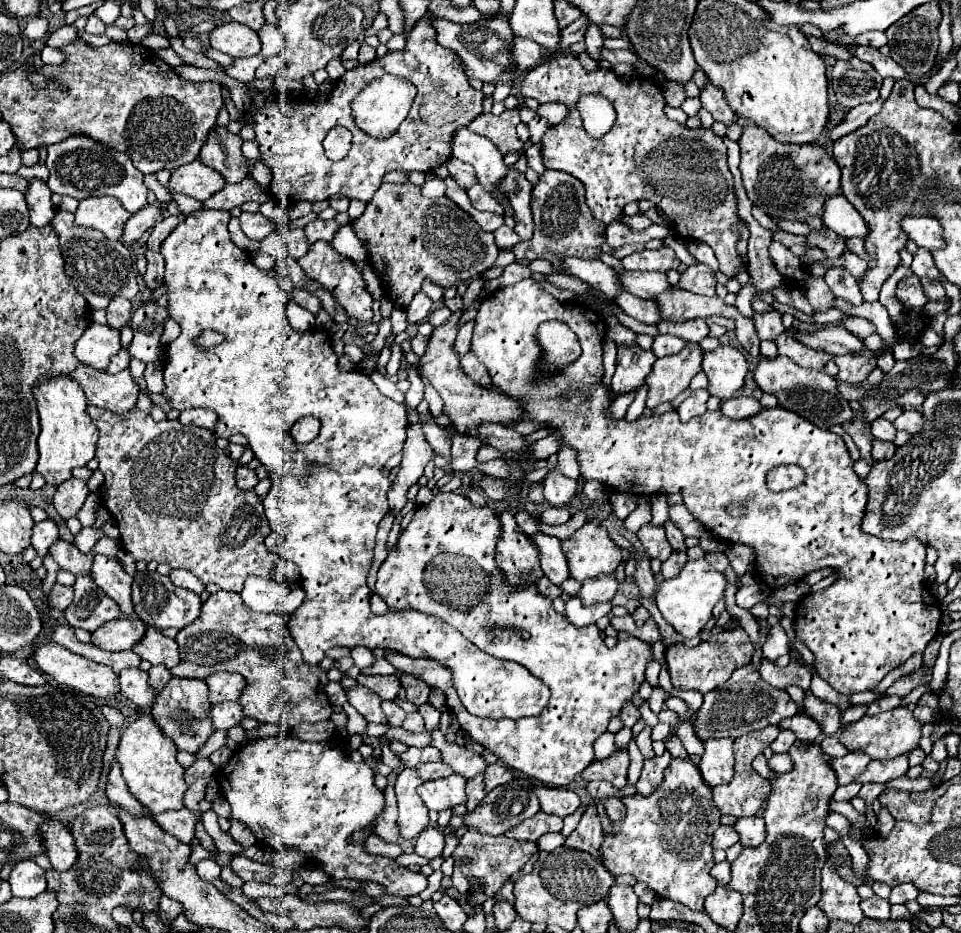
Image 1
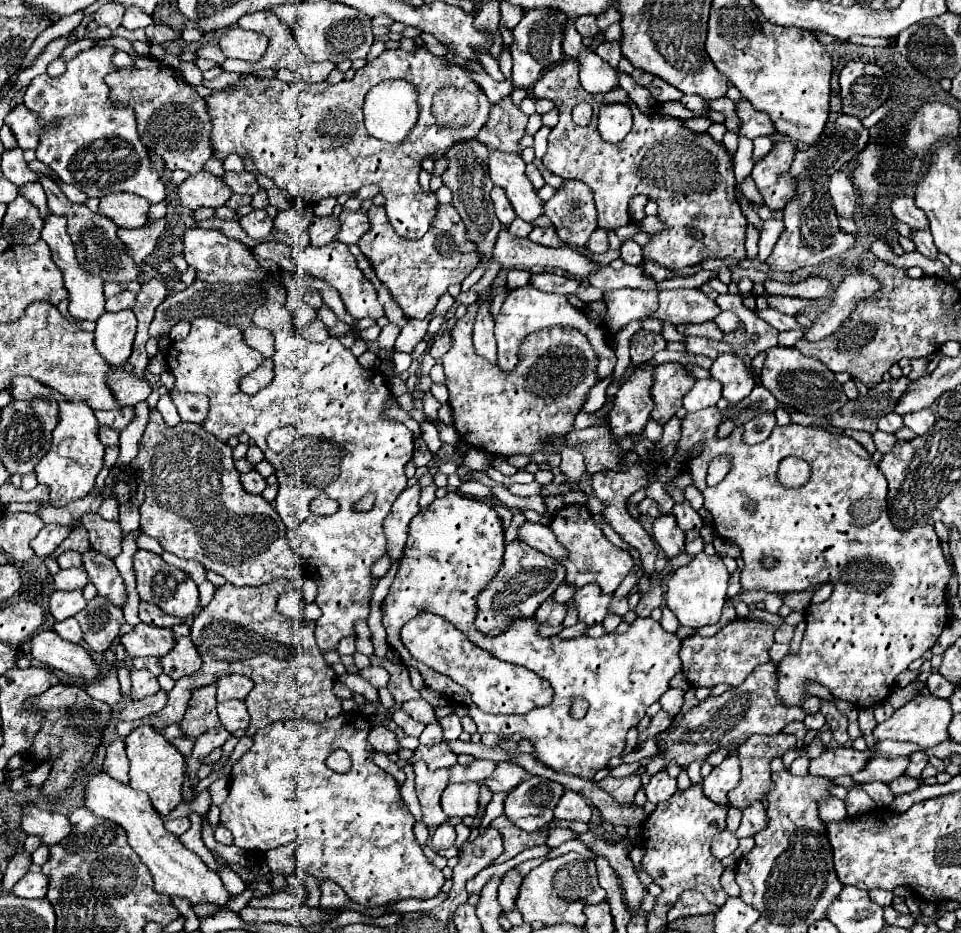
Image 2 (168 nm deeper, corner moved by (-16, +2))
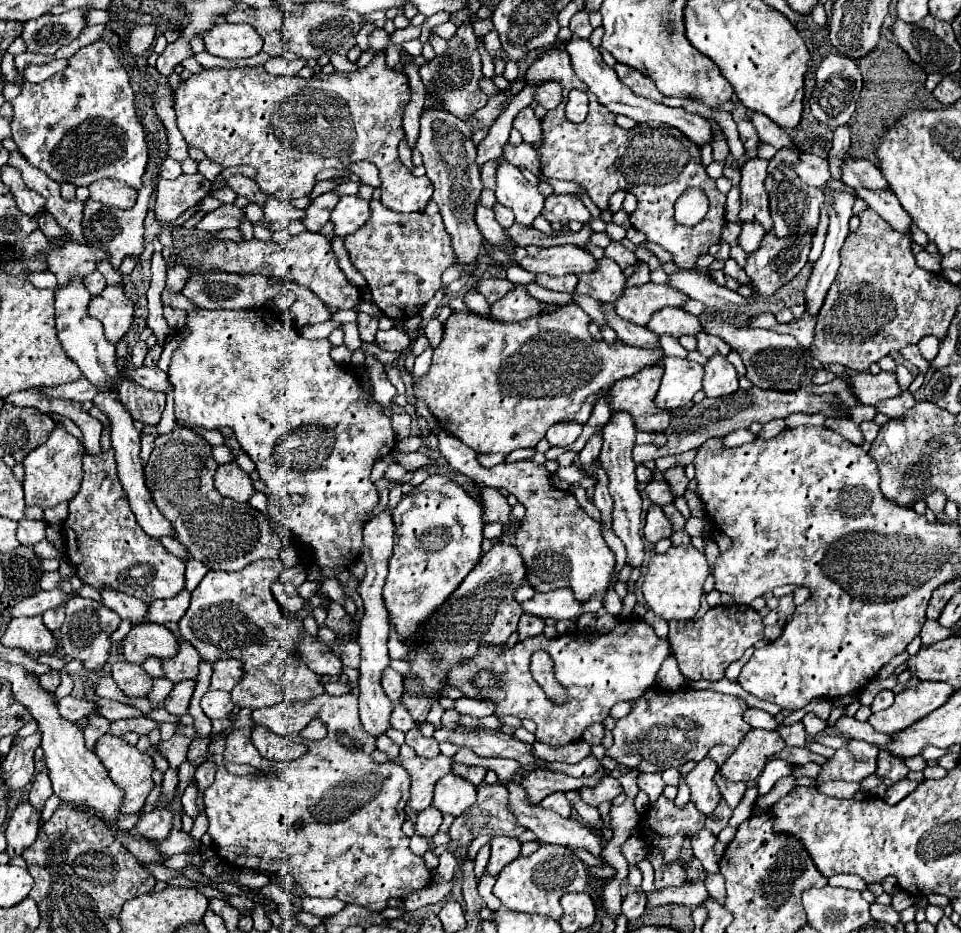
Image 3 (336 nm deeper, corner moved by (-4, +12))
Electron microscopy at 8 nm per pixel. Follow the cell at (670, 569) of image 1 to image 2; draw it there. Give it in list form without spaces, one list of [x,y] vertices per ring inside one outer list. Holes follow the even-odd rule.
[[[686,531],[686,553],[698,555],[704,549],[704,541],[698,531]]]

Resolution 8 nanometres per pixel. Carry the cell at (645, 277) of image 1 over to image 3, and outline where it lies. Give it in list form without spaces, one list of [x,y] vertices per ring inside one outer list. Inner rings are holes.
[[[560,245],[540,249],[536,257],[524,257],[520,265],[532,273],[548,273],[548,275],[582,275],[592,273],[598,267],[598,259],[576,245]]]

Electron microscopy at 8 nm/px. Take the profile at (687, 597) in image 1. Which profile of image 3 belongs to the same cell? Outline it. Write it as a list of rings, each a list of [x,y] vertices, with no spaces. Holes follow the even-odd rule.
[[[680,545],[680,547],[670,547],[662,555],[654,555],[648,573],[642,583],[642,593],[644,601],[648,607],[664,617],[666,621],[680,621],[680,619],[692,619],[698,609],[700,609],[700,599],[704,595],[704,581],[710,575],[706,555],[698,551],[694,545]]]

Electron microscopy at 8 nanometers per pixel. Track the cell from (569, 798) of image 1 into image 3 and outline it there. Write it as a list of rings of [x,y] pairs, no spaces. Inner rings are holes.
[[[552,793],[552,795],[548,795],[540,805],[542,805],[544,809],[552,809],[552,811],[560,813],[562,817],[570,817],[570,813],[572,813],[572,805],[570,805],[566,793]]]

